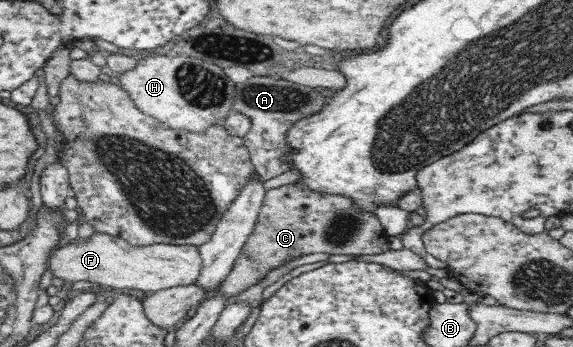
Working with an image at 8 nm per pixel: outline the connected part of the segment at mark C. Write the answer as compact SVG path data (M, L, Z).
M303 183L267 189L253 231L231 272L221 281L221 293L227 298L239 295L257 285L270 271L309 254L384 254L392 250L387 245L387 238L378 216L359 209L349 197L311 191Z

